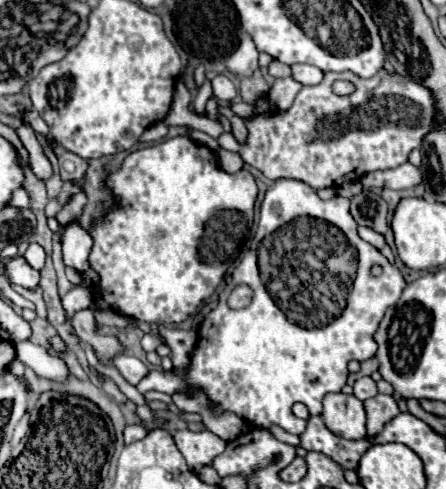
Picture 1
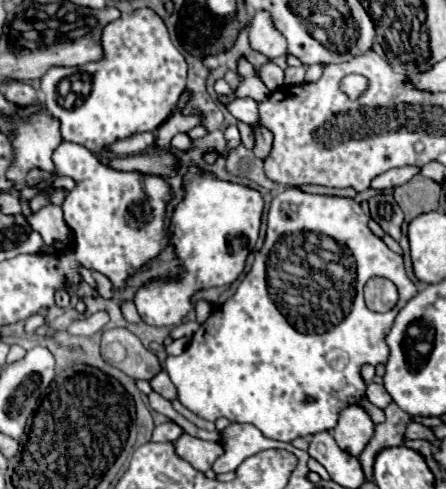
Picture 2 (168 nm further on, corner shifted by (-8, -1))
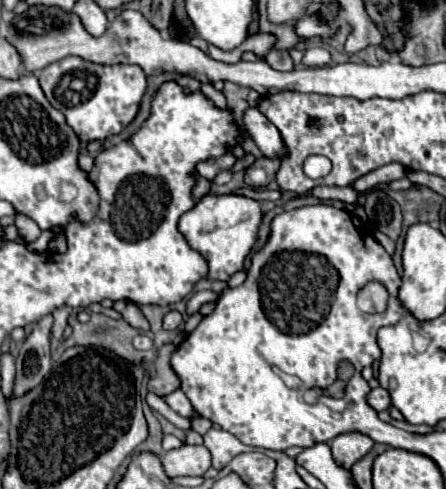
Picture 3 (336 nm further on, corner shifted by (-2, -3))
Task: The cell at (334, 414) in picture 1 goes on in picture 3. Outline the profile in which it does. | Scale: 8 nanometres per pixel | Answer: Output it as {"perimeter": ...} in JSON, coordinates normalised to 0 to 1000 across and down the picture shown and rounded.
{"perimeter":[[[785,881],[776,890],[753,890],[735,910],[744,918],[749,943],[762,955],[785,959],[807,935],[816,935],[834,918],[839,902],[825,890],[812,890],[803,881]]]}

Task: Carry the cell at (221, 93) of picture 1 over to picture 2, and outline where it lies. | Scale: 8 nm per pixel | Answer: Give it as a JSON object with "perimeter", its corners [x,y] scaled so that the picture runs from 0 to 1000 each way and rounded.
{"perimeter":[[[547,198],[547,202],[525,202],[520,211],[507,215],[511,227],[543,252],[556,252],[556,256],[574,256],[583,260],[583,235],[578,235],[578,211],[561,198]]]}

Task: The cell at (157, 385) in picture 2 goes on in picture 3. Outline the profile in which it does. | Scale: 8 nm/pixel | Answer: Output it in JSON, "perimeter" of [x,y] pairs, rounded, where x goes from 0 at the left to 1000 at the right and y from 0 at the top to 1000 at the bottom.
{"perimeter":[[[399,796],[399,800],[386,800],[381,808],[368,808],[368,820],[399,845],[399,849],[408,849],[408,853],[435,853],[439,845],[430,840],[430,828],[426,828],[426,820],[422,820],[422,812]]]}

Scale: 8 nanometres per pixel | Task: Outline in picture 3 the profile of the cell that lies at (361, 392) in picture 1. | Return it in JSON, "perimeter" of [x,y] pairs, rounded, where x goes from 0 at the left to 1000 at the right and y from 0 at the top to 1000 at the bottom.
{"perimeter":[[[857,791],[834,796],[834,800],[825,804],[825,828],[830,828],[834,836],[843,836],[843,840],[861,840],[861,836],[870,836],[870,828],[874,828],[874,808],[870,808]]]}

